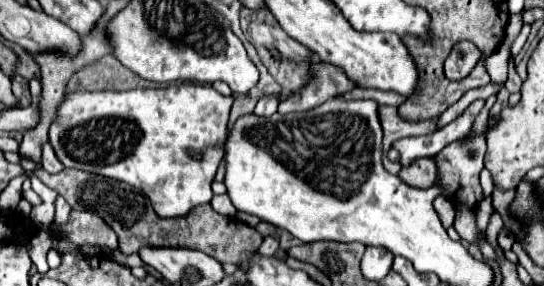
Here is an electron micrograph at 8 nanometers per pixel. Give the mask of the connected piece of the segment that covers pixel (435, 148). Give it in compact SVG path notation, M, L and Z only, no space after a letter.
M475 100L465 110L465 114L461 114L457 120L453 120L449 126L445 126L441 130L435 130L425 136L411 136L411 138L401 138L401 140L393 142L393 148L399 150L399 154L401 154L401 166L409 166L413 160L423 158L423 156L435 156L447 144L463 138L471 130L473 120L479 114L479 110L483 108L483 104L485 104L485 100Z

